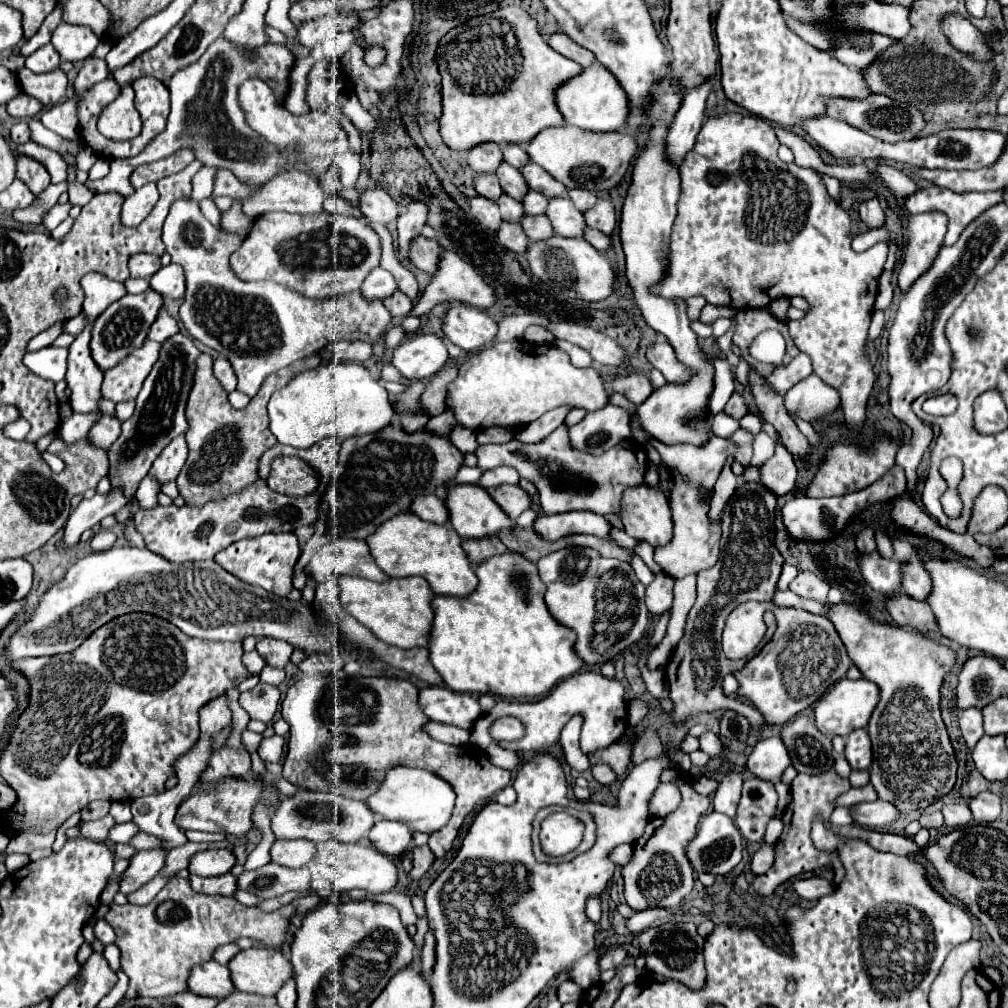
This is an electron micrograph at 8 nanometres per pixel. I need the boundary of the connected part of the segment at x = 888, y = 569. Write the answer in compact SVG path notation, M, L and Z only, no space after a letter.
M878 552L860 556L860 570L864 580L886 598L902 592L902 574L896 560L884 560Z

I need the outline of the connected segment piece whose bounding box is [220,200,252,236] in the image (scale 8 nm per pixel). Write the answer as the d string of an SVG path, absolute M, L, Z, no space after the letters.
M232 200L232 206L220 214L222 214L224 230L232 230L232 232L240 232L242 236L248 236L248 232L252 228L252 218L246 218L242 214L242 204L238 200Z

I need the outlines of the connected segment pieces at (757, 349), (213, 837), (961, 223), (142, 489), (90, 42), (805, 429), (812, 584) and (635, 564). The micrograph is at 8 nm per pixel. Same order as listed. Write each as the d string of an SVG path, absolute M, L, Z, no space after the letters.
M766 330L752 342L750 346L750 352L756 360L760 362L770 362L770 364L776 364L780 366L780 360L782 360L782 344L779 344L783 337L776 330Z
M185 831L188 841L191 842L219 842L226 838L225 833L205 833L200 831Z
M930 186L922 188L906 200L906 208L912 214L920 212L944 212L948 216L948 232L944 238L944 246L950 246L958 240L960 232L986 208L1002 200L1002 190L998 192L952 192L948 188Z
M147 475L141 481L138 486L138 492L136 492L136 498L140 502L140 508L150 508L150 506L156 506L156 496L158 496L159 484L156 479Z
M62 24L52 34L52 44L62 56L62 60L70 60L74 64L80 64L86 58L90 58L98 42L100 42L98 34L86 26Z
M794 416L794 420L796 420L798 430L808 438L808 442L812 442L812 444L814 444L814 442L818 442L818 440L820 440L820 436L818 436L818 434L816 434L816 430L812 428L812 424L808 424L806 420L800 420L800 418L796 418L796 416Z
M800 572L794 578L794 582L790 584L790 590L796 592L800 598L812 598L812 600L830 604L828 598L826 598L830 586L824 580L816 578L816 574L812 574L812 572Z
M635 554L632 559L632 568L634 568L634 572L636 572L636 576L644 582L644 584L650 584L652 580L654 580L654 574L648 570L648 566L638 558Z

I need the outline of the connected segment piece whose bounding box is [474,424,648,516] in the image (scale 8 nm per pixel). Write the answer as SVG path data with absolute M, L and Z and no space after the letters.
M564 424L538 444L522 444L518 440L510 440L504 444L480 444L474 454L478 456L478 466L482 470L512 466L520 472L522 478L536 482L540 504L546 514L572 510L588 510L602 516L616 514L620 512L620 500L624 490L642 484L648 466L646 448L636 440L624 440L602 456L578 452L570 446L568 428Z

